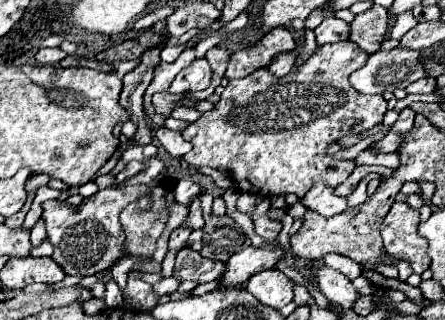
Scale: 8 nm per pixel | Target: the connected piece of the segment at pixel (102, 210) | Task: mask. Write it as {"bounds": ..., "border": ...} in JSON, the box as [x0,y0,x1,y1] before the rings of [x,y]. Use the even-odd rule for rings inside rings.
{"bounds":[42,186,150,276],"border":[[[124,186],[122,190],[102,190],[96,196],[84,198],[84,202],[78,208],[68,206],[68,202],[46,200],[42,204],[42,210],[44,210],[42,218],[44,218],[48,242],[54,246],[54,252],[52,252],[50,258],[64,270],[64,274],[70,274],[70,276],[98,276],[98,274],[106,272],[108,268],[112,268],[116,260],[126,256],[126,250],[124,250],[124,228],[120,224],[120,212],[132,202],[138,202],[138,206],[142,210],[146,210],[148,204],[150,204],[148,190],[150,188],[146,188],[146,186]]]}

